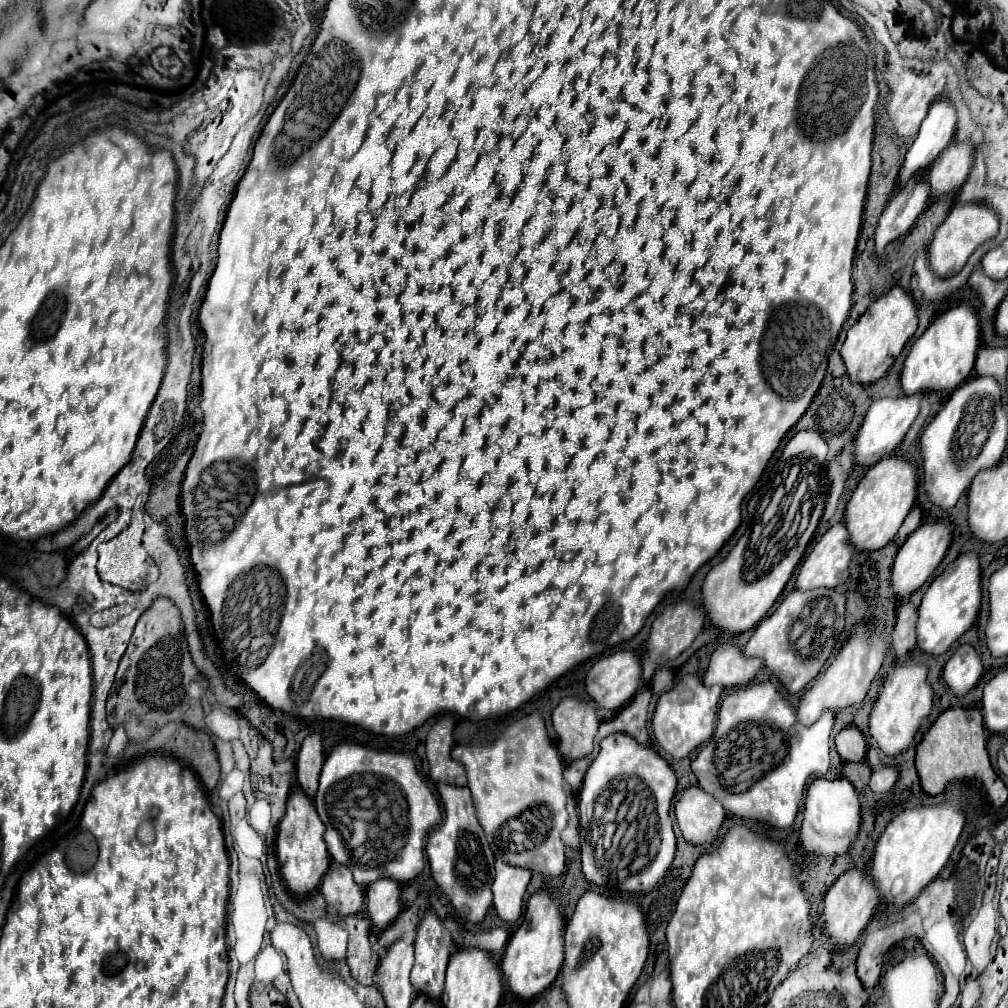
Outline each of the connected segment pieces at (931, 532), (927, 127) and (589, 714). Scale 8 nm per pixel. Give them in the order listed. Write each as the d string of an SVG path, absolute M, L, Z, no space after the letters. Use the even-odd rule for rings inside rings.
M944 520L932 522L932 524L922 524L916 532L912 532L908 536L908 540L898 550L898 554L894 558L894 566L892 566L890 580L892 580L892 590L894 590L896 598L906 598L906 596L914 594L932 576L932 572L942 562L948 546L950 546L950 540L952 540L952 530L950 530L950 524Z
M940 98L932 104L914 144L906 152L904 164L898 172L898 186L906 186L910 178L926 170L938 158L938 154L952 142L954 132L956 132L956 110L950 100Z
M564 698L552 712L552 724L558 734L558 750L566 762L580 760L592 752L592 742L600 720L592 702Z

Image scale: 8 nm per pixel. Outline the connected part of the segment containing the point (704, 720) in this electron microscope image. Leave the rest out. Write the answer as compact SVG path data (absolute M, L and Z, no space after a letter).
M686 674L672 690L664 692L656 704L656 712L652 716L652 730L658 744L672 758L686 758L698 746L708 742L716 728L716 712L718 698L722 694L722 686L704 686L698 676Z

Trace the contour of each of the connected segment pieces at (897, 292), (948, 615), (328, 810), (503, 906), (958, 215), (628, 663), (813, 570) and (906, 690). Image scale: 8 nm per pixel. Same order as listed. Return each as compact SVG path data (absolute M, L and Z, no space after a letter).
M896 286L888 294L878 298L874 306L870 306L866 314L862 314L862 318L848 330L846 342L842 344L840 354L846 372L850 374L850 380L858 384L874 384L876 380L880 380L894 364L896 356L902 352L906 342L914 336L916 326L918 326L916 304L908 292Z
M974 552L958 556L940 576L934 578L918 608L918 648L932 656L946 654L952 644L974 624L980 608L980 564Z
M340 744L330 752L320 774L320 788L314 806L326 826L324 842L332 860L350 868L354 882L360 882L364 888L378 878L394 878L402 884L414 880L424 870L426 834L442 822L438 800L418 776L414 760L408 754L380 752L360 744Z
M496 860L496 878L492 884L494 908L504 922L514 924L522 916L524 894L530 884L530 878L530 870L506 866L502 860Z
M954 204L950 208L950 214L946 220L940 224L940 228L934 234L932 244L928 246L928 260L930 260L930 270L938 278L950 278L958 274L964 264L968 262L970 254L982 246L984 242L992 240L998 232L998 216L984 204Z
M630 650L600 658L586 676L586 692L600 710L620 710L638 690L642 662Z
M834 524L812 548L808 558L802 562L796 588L814 590L814 588L836 588L848 580L848 566L852 560L854 548L848 542L846 526Z
M894 666L890 668L878 700L870 714L870 734L886 756L900 756L914 742L916 732L932 710L932 688L926 682L926 666Z

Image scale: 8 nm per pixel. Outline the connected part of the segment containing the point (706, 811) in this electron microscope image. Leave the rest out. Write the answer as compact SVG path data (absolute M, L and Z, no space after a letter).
M698 786L688 788L676 804L678 828L688 844L710 846L726 820L724 806Z

